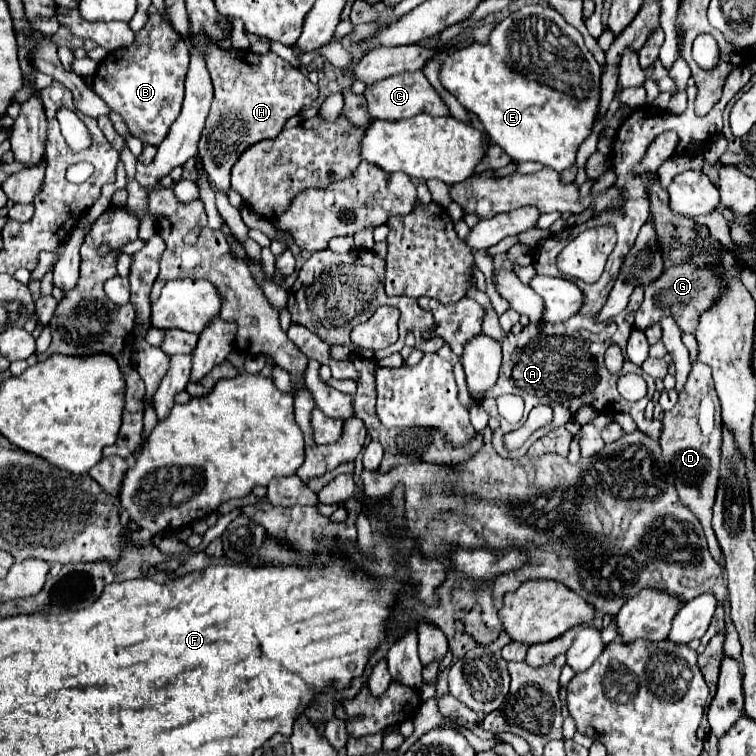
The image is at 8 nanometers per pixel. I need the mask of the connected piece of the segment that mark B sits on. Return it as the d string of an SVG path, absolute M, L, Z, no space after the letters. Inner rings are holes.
M152 12L146 26L136 32L134 44L108 52L108 56L100 62L92 80L92 90L108 104L110 110L124 118L132 136L144 140L144 144L158 146L166 138L170 124L180 114L186 72L188 46L184 38L162 14Z

